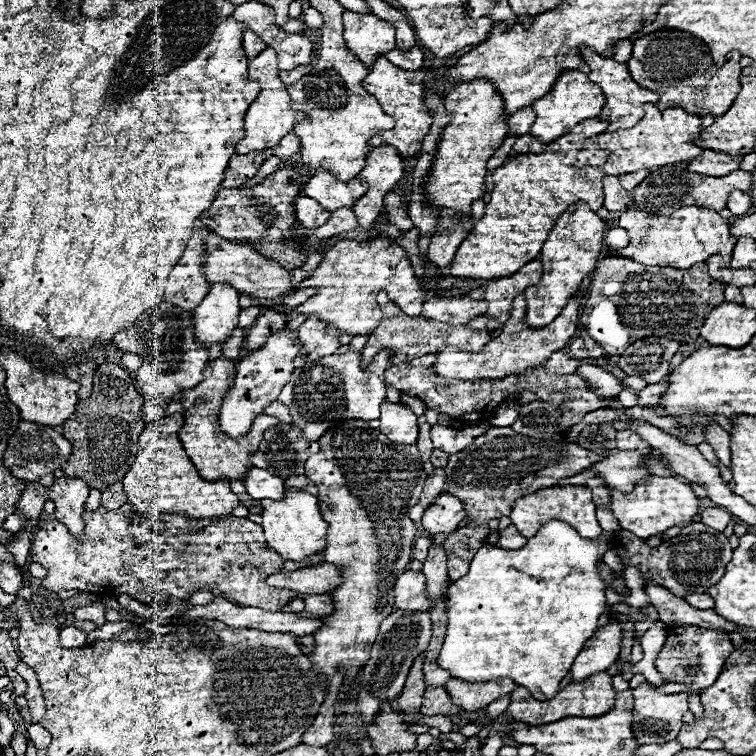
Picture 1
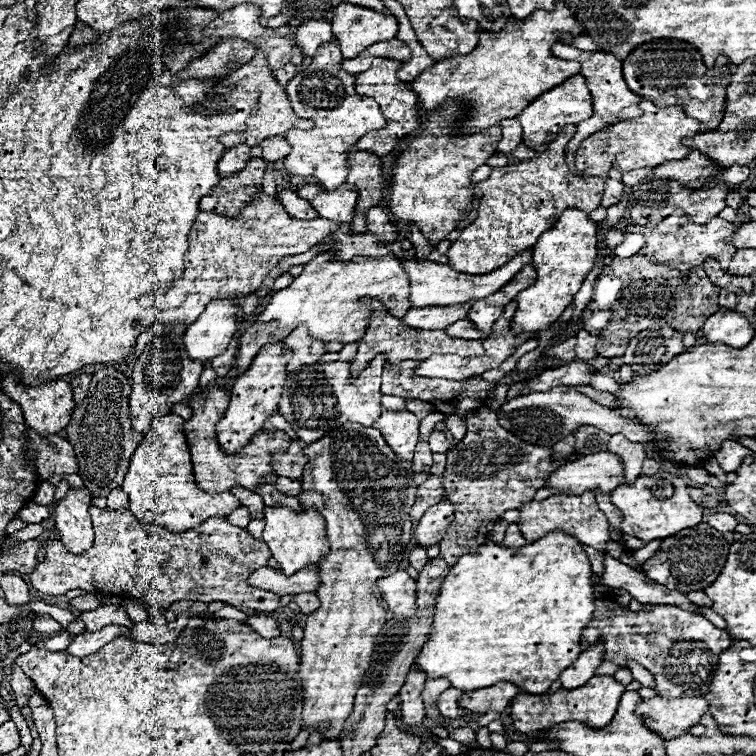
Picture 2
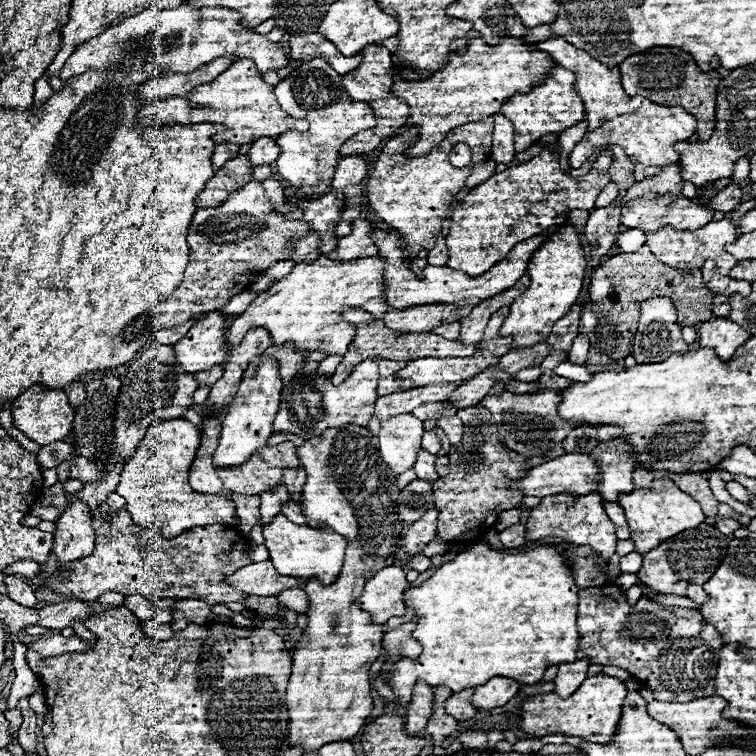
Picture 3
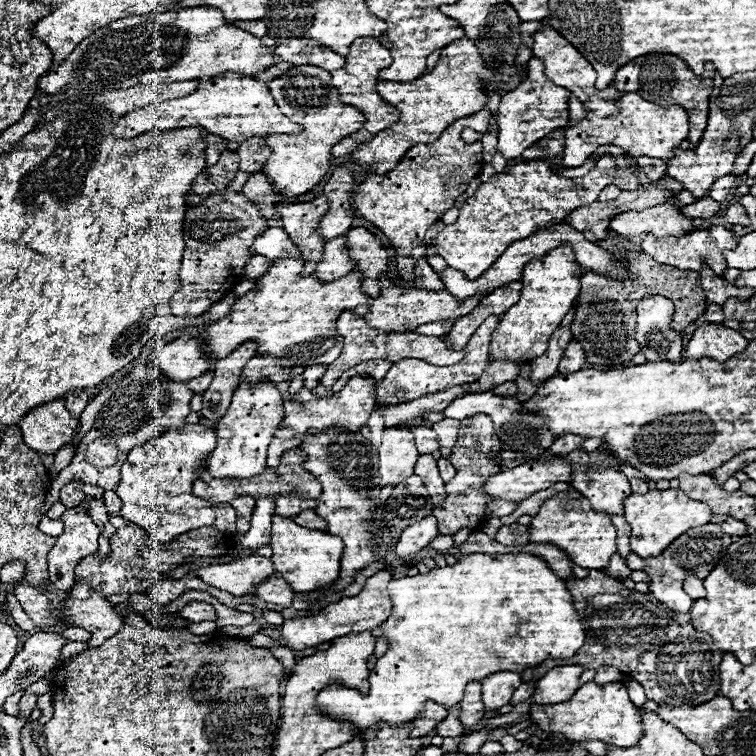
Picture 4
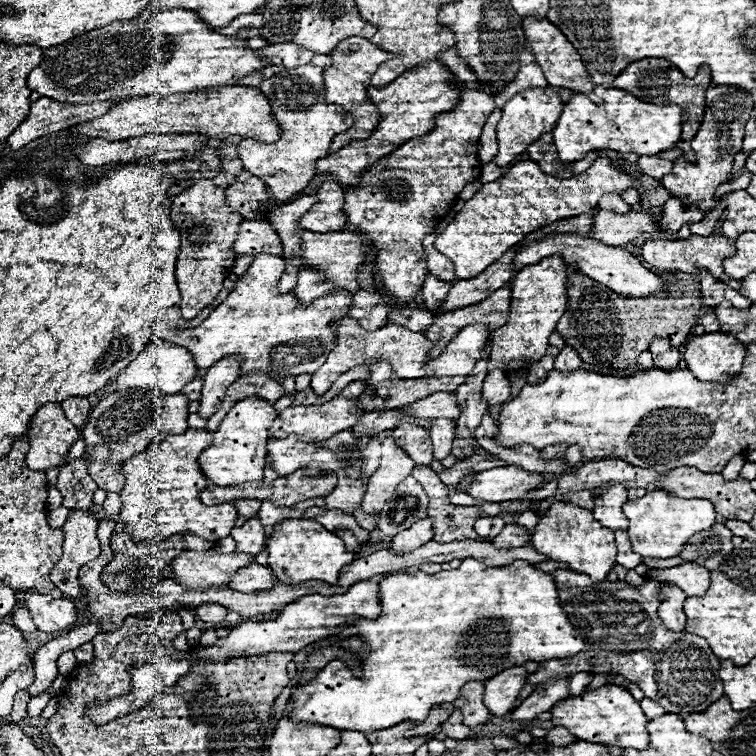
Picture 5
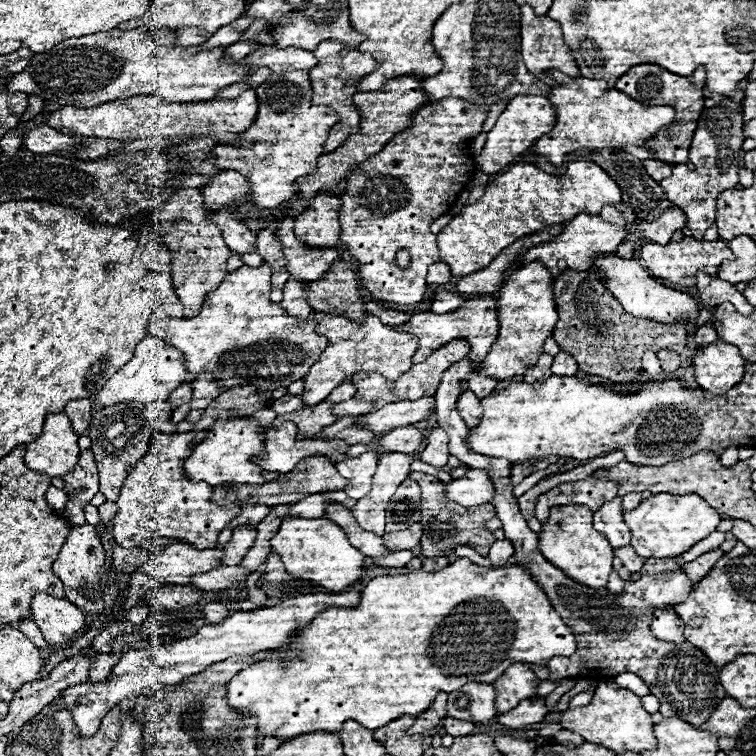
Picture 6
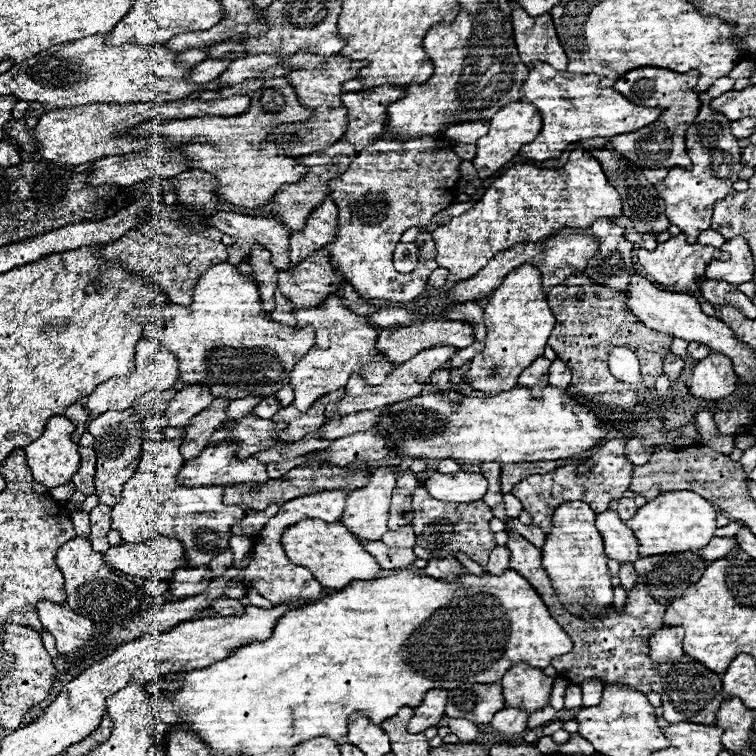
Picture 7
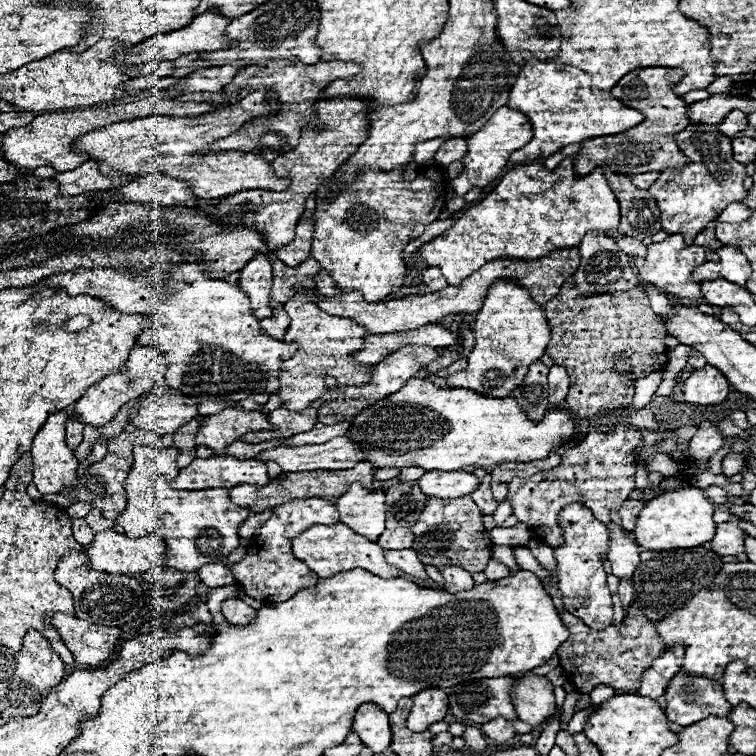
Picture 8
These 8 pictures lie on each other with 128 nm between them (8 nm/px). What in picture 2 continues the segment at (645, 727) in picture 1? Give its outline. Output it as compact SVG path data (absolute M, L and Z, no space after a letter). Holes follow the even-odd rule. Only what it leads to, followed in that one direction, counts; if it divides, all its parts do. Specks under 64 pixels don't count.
M702 696L692 698L660 698L642 700L636 712L644 718L644 724L664 740L688 734L692 724L700 722L700 716L708 712L708 704Z

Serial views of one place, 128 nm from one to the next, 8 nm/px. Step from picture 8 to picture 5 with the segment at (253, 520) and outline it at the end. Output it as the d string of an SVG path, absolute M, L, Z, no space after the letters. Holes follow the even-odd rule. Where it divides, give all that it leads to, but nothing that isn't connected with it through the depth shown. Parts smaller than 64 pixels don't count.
M236 500L236 510L238 510L238 520L236 526L242 526L248 518L258 514L260 510L260 500Z

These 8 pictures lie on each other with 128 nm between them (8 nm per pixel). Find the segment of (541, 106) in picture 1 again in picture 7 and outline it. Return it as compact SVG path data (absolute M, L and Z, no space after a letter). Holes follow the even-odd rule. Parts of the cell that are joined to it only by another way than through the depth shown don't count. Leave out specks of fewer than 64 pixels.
M512 102L504 108L500 108L492 116L490 132L476 142L478 150L476 150L476 158L472 162L478 170L478 176L482 180L486 180L494 172L502 170L504 164L508 164L520 152L520 146L532 142L532 138L536 138L536 134L540 134L540 112L536 110L536 106L532 106L530 102Z

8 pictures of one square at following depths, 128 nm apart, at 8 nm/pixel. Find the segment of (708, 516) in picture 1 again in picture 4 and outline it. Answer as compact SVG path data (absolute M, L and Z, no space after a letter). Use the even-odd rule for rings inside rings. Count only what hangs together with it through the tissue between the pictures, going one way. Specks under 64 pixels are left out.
M728 518L720 526L722 526L724 534L728 534L728 536L744 536L746 534L746 524L736 518Z

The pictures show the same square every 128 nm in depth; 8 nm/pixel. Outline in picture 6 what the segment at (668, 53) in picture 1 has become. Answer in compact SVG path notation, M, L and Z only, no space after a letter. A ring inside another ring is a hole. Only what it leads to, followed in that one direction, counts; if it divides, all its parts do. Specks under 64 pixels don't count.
M636 66L636 68L628 70L628 74L618 78L614 88L632 96L634 100L638 100L642 104L668 104L668 106L676 108L674 124L670 128L666 128L660 136L648 140L644 146L656 154L656 160L662 160L668 164L686 164L692 168L692 164L688 162L688 148L692 142L692 134L696 130L696 122L704 108L704 82L706 82L704 68L698 68L688 78L680 78L680 76L664 70L662 66Z

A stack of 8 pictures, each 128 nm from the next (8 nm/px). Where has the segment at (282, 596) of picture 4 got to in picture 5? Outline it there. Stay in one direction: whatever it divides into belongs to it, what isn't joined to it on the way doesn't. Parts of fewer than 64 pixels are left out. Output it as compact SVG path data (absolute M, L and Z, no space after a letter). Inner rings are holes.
M250 564L236 574L232 574L232 590L240 592L260 592L260 590L272 590L276 586L276 576L270 568L260 566L260 564Z

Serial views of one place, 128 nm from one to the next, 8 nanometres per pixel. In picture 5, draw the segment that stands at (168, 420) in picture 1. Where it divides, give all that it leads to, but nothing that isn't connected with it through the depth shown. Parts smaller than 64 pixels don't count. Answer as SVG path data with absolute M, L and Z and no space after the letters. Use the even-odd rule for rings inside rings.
M188 428L180 436L166 436L164 440L152 442L140 456L132 456L124 466L126 478L120 490L122 510L120 520L130 528L136 542L142 540L168 540L174 534L196 534L208 542L230 536L238 512L234 504L224 502L206 506L200 502L200 492L206 488L206 478L200 474L198 456L212 444L214 434L208 430Z

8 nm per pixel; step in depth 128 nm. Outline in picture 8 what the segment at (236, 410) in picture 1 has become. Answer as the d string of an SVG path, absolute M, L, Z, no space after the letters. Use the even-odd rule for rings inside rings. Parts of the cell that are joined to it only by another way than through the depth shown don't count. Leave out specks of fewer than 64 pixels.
M228 456L196 458L190 466L182 468L178 478L170 482L176 490L206 490L206 488L232 488L236 484L258 484L270 482L266 464L260 460L239 460Z

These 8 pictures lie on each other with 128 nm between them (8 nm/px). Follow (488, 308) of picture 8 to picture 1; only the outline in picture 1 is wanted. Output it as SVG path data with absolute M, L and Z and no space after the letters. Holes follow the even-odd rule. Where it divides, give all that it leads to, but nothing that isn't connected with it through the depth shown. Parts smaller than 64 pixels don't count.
M574 202L564 210L564 214L558 218L556 226L548 234L548 240L544 242L544 248L540 252L540 260L544 264L542 280L534 286L528 286L524 290L526 294L526 322L534 328L550 324L566 306L566 302L578 292L582 280L594 272L596 262L600 260L600 252L604 246L604 234L608 226L606 220L602 220L596 212L592 212L584 202Z

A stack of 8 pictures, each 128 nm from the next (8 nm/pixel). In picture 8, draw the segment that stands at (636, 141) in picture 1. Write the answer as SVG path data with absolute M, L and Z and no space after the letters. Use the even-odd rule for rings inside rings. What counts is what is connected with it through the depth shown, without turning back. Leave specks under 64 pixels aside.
M538 62L522 66L522 72L516 76L516 84L510 90L508 106L524 112L530 118L534 126L534 138L524 148L512 152L510 162L520 164L526 160L548 158L568 144L584 142L588 138L598 136L620 134L644 122L644 114L624 106L610 92L594 94L590 87L590 79L582 70L564 64Z

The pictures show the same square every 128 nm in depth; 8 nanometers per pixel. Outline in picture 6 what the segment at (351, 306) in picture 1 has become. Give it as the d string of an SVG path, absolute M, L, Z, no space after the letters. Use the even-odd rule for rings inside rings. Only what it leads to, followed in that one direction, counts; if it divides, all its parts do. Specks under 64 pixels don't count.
M266 262L258 268L242 266L232 274L224 276L222 284L206 298L198 316L172 318L170 322L160 322L160 328L148 328L148 332L162 338L164 342L178 348L180 352L184 352L190 374L212 372L214 376L220 378L220 384L224 388L240 386L234 382L254 384L258 386L258 390L270 390L270 392L288 386L290 382L300 380L304 378L304 374L308 374L308 366L312 366L312 362L320 358L320 354L328 346L328 340L316 334L316 326L318 326L316 320L290 318L280 304L274 304L270 300L270 276L272 270L266 266Z

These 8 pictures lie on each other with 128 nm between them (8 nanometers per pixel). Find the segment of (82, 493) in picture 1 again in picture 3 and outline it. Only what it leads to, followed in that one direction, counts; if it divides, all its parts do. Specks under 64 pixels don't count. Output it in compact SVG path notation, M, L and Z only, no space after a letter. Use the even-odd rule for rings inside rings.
M72 498L70 506L56 520L54 552L58 564L80 560L94 550L94 530L88 504L80 498Z

